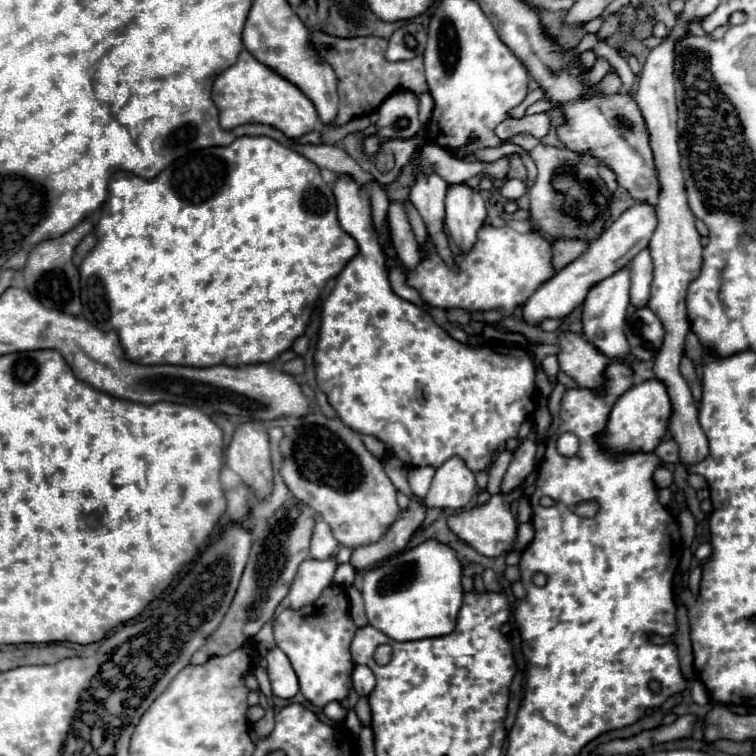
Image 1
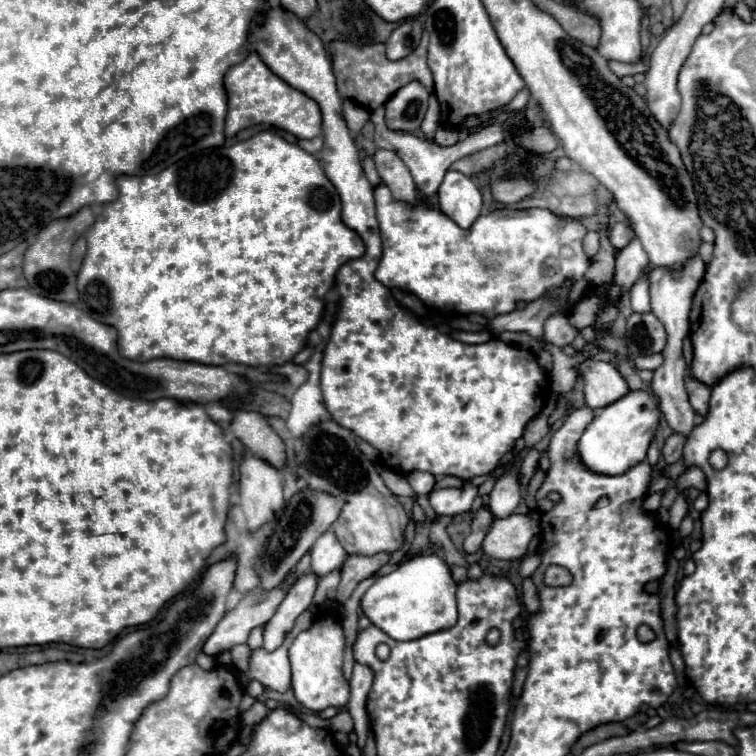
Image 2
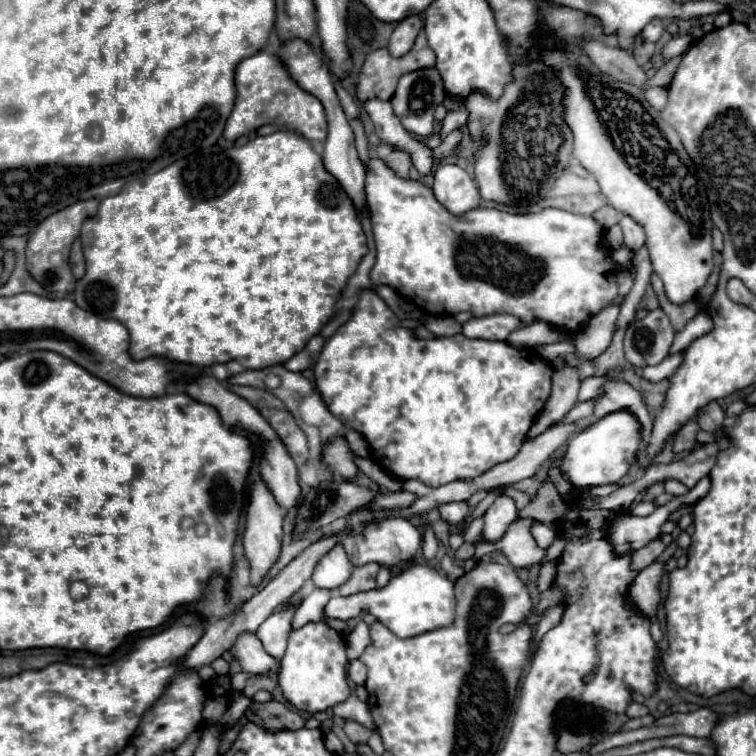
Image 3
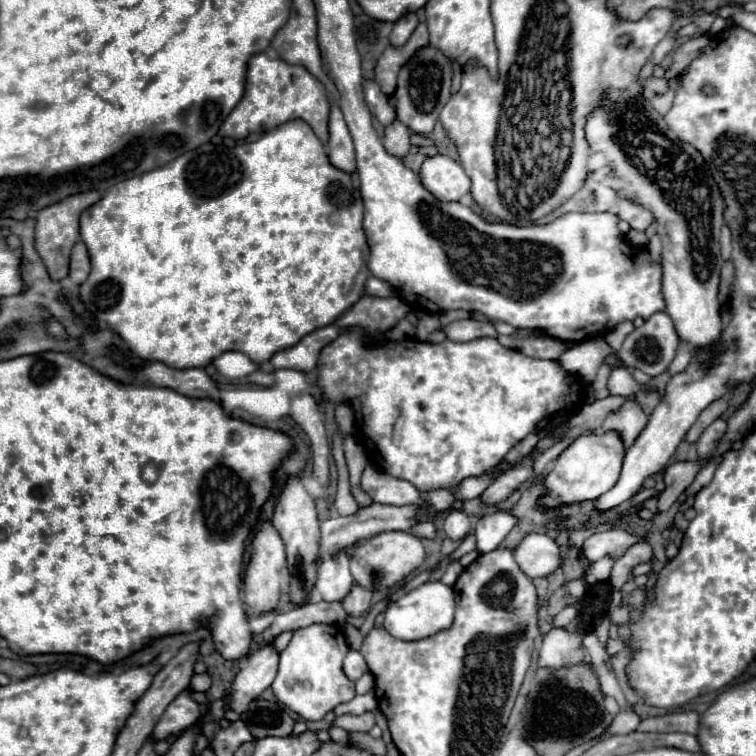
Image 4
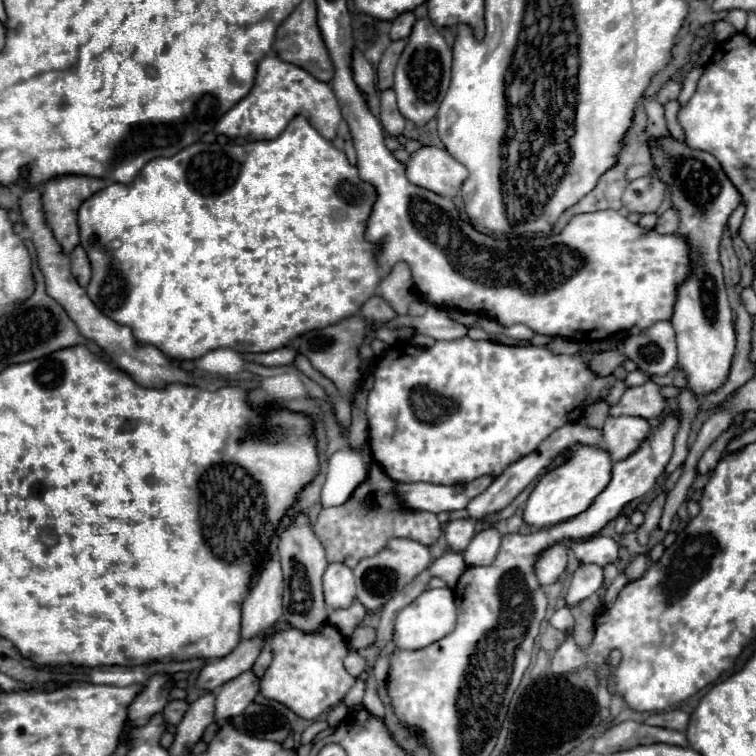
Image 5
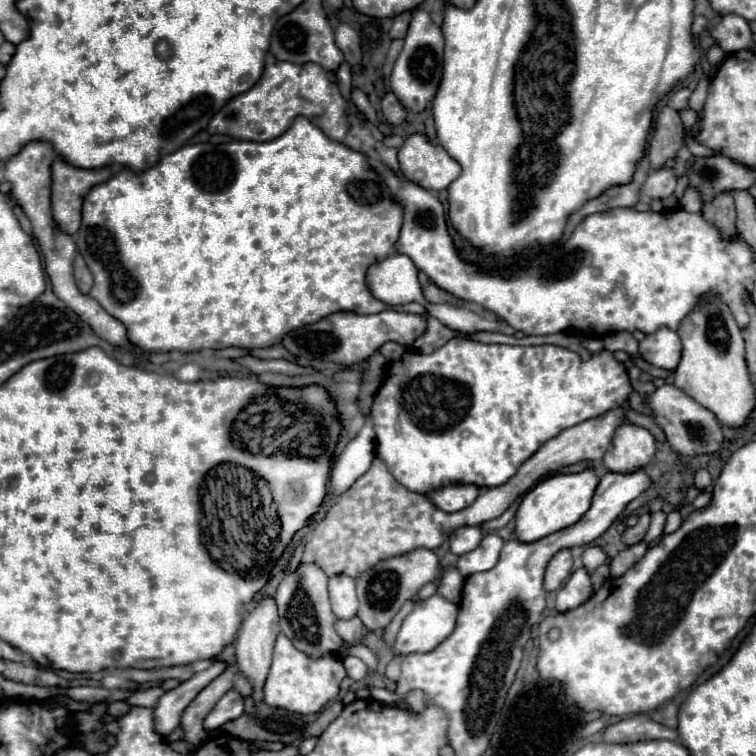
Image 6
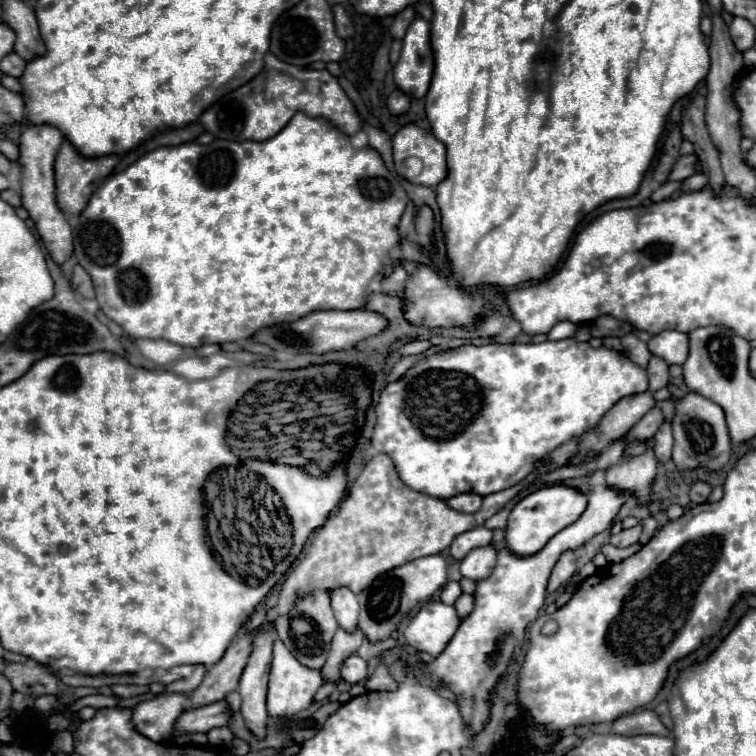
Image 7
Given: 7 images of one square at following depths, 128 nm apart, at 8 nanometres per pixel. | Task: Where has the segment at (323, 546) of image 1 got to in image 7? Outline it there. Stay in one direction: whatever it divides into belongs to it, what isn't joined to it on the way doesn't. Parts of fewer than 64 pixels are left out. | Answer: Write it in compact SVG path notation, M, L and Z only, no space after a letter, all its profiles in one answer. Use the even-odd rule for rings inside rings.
M334 588L332 590L332 610L338 624L352 632L358 624L358 598L350 588Z

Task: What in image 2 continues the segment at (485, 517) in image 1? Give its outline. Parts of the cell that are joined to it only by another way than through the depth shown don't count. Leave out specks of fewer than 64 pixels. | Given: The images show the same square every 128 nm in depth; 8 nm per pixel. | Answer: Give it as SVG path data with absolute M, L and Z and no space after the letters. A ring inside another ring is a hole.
M531 448L528 453L524 456L521 462L521 474L522 478L520 480L521 485L528 485L534 471L538 465L538 461L540 459L540 453L534 449ZM510 514L506 518L494 518L490 530L484 536L482 550L490 558L498 560L520 560L532 540L538 534L538 514L530 516Z

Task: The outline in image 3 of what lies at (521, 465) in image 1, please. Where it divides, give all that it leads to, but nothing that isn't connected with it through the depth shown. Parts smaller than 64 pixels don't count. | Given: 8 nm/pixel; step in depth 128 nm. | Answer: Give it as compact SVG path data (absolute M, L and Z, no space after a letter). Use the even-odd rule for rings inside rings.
M498 494L494 504L484 514L482 538L488 540L488 542L498 540L506 532L510 522L516 520L516 516L518 516L518 510L516 510L514 498L506 496L506 494Z

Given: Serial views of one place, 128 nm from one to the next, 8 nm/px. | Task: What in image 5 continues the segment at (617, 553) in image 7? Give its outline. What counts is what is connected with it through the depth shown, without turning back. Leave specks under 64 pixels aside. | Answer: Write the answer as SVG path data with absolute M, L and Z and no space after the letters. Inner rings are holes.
M638 556L636 560L632 560L630 562L630 566L626 568L626 574L630 576L630 580L638 580L640 576L644 576L644 572L648 570L648 558L644 558L644 556Z

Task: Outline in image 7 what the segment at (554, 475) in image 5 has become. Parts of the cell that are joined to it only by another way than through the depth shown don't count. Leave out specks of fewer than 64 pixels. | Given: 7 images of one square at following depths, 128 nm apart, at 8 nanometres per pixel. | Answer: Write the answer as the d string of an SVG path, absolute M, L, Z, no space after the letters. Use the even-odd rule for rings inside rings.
M552 484L552 486L542 486L534 492L530 492L526 498L522 498L514 510L508 516L508 526L506 526L506 542L508 548L518 554L518 556L530 556L536 554L544 544L558 534L562 528L570 526L580 518L580 514L586 510L588 498L582 494L578 488L564 486L564 484Z

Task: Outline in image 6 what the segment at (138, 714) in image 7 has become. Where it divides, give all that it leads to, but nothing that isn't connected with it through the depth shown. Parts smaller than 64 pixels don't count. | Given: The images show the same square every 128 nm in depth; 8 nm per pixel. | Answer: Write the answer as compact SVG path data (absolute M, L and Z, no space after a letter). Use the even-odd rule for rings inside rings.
M212 660L210 668L196 672L190 680L182 682L178 688L166 692L160 698L160 708L156 704L154 708L154 720L156 720L156 732L160 736L168 736L178 724L180 724L180 716L186 710L186 706L198 696L198 692L202 692L216 676L220 676L224 672L224 668L228 668L228 662L224 660Z

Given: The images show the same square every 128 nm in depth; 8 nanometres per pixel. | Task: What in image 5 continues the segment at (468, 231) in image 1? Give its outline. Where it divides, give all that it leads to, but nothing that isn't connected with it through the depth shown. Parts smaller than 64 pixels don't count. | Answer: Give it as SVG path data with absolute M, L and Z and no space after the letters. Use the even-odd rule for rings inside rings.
M424 146L414 152L406 164L408 180L420 188L432 190L444 198L460 194L460 184L468 178L468 170L454 160L446 150Z

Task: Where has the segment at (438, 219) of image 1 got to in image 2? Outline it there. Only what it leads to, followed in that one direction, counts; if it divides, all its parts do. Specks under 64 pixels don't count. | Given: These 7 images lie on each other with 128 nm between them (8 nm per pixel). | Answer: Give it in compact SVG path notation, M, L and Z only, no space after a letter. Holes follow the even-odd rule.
M382 106L376 108L376 110L372 110L370 120L376 126L376 132L374 132L374 144L376 144L376 148L386 148L386 150L396 150L398 152L398 156L408 166L418 192L426 200L430 200L430 198L436 196L436 192L438 192L438 188L440 188L440 184L442 184L442 180L444 180L444 176L446 176L446 172L448 172L448 168L450 168L452 162L456 162L456 160L472 154L474 150L478 152L478 150L484 150L488 146L500 144L504 140L504 128L502 128L502 124L492 124L492 126L482 128L478 134L468 136L464 142L458 142L458 144L448 146L448 148L442 148L442 146L436 146L434 142L428 142L428 140L418 138L414 134L404 134L404 132L392 132L392 130L388 130L386 124L384 124L384 108Z

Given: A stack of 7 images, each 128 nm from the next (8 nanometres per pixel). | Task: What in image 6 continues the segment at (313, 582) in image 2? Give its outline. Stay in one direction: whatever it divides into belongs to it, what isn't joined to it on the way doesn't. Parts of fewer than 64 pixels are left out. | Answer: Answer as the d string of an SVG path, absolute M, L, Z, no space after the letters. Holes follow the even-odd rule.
M232 688L218 700L214 710L206 716L204 726L206 726L206 730L216 730L222 724L226 724L228 720L238 718L242 712L244 712L244 698L240 696L238 690Z

